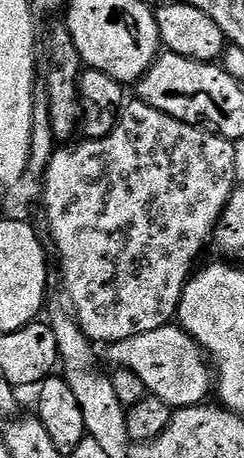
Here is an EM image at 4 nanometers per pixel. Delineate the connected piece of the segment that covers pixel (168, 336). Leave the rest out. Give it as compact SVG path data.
M174 323L166 324L163 328L149 330L149 334L133 334L133 338L125 338L116 344L106 345L107 360L115 368L127 368L147 387L148 393L161 402L165 402L172 410L191 408L194 404L202 404L213 392L213 368L209 363L199 343L187 331Z

